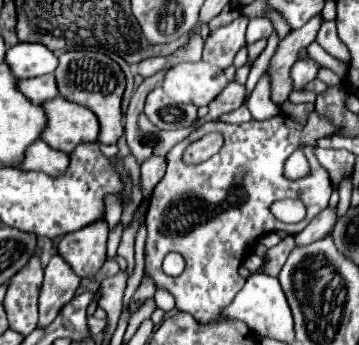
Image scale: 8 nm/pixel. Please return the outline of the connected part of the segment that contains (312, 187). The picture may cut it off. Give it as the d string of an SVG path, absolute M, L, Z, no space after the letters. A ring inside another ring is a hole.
M316 110L308 114L306 124L298 124L286 114L246 124L206 122L166 154L166 174L156 184L146 210L146 274L152 276L156 286L166 288L176 298L178 310L192 314L202 324L214 320L244 286L246 280L238 274L238 268L258 236L274 230L298 234L328 206L330 176L320 166L314 148L320 138L334 134L338 134L338 128L328 118L318 116ZM208 132L224 134L222 150L200 164L186 164L182 160L184 150ZM302 144L310 172L304 178L288 180L284 176L284 162ZM282 198L302 200L306 218L298 224L276 220L270 206ZM168 252L178 252L186 260L186 268L178 278L170 278L162 272L162 260Z

